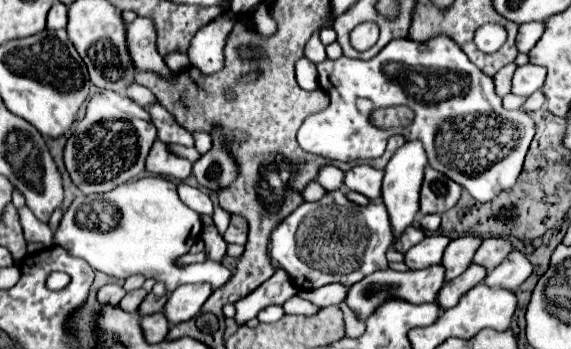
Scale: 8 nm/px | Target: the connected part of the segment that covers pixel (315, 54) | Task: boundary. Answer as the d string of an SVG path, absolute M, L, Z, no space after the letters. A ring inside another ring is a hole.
M316 30L314 34L312 34L312 38L308 40L308 46L306 46L306 58L308 60L312 60L314 64L318 64L318 62L322 62L324 58L326 58L326 52L324 52L324 44L320 42L320 30Z

